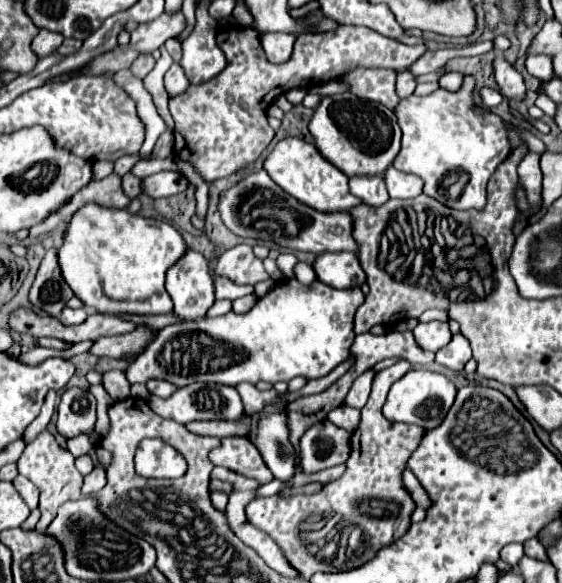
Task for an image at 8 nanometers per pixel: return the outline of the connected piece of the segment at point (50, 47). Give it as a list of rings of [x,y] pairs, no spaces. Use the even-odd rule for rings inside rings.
[[[40,31],[36,35],[36,39],[32,41],[32,51],[38,55],[38,57],[44,57],[48,53],[54,53],[60,43],[64,41],[64,37],[60,33],[52,33],[52,31]]]

